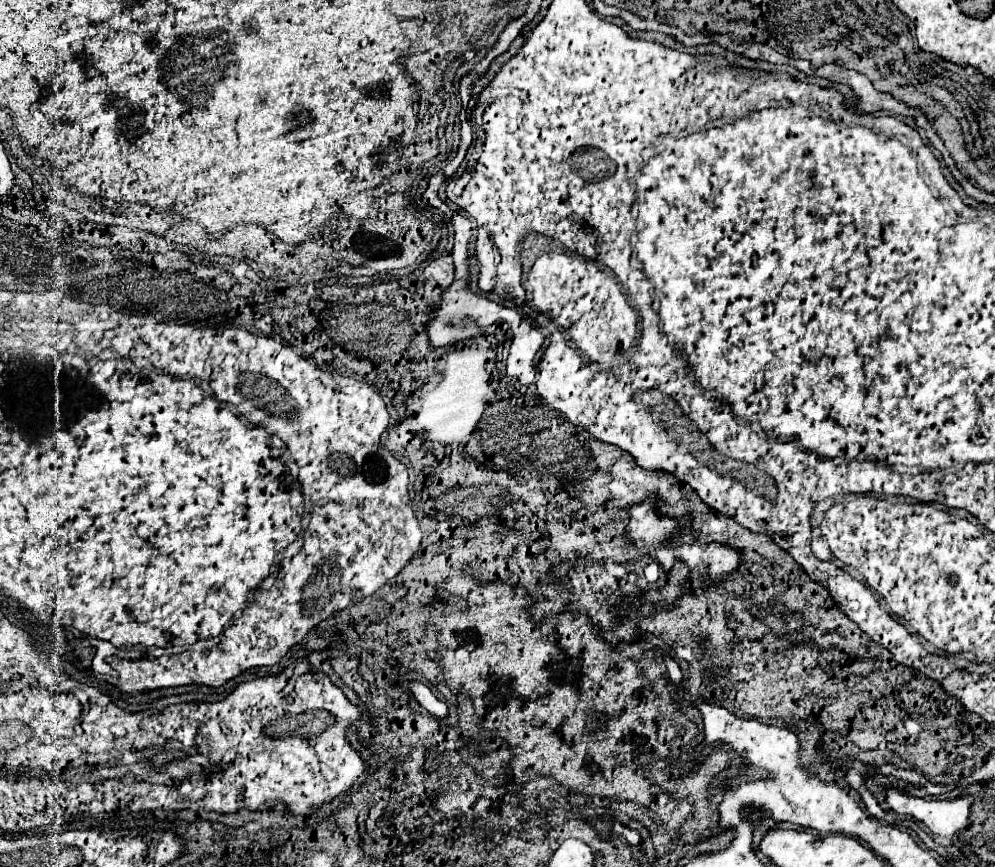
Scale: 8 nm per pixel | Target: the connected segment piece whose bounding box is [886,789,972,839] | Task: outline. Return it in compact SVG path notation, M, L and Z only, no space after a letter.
M898 789L886 791L886 805L902 815L908 815L920 823L924 823L934 835L946 839L954 833L966 829L970 817L972 797L964 795L952 801L936 801L936 799L914 799L910 795L900 793Z

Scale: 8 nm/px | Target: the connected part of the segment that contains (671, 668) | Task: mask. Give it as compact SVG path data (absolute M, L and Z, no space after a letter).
M666 655L666 667L668 667L668 679L670 679L672 683L680 683L680 679L682 679L682 671L680 671L678 663L676 663L670 655Z

